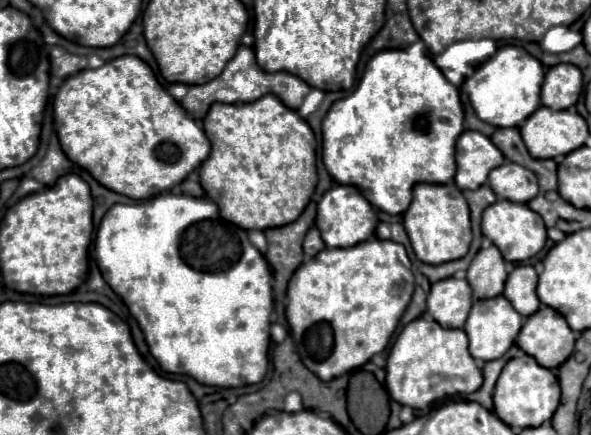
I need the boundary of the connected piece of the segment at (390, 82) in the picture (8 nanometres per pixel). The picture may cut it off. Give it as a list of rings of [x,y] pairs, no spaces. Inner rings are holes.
[[[408,47],[408,49],[386,49],[386,51],[378,51],[370,61],[368,61],[368,65],[366,65],[366,69],[364,69],[364,75],[362,75],[362,79],[360,79],[360,83],[358,83],[358,87],[352,91],[352,95],[350,97],[344,97],[344,99],[338,99],[338,101],[334,101],[332,103],[332,107],[330,107],[330,111],[328,111],[328,115],[324,117],[324,123],[322,123],[322,161],[324,161],[324,165],[326,165],[326,171],[330,173],[330,177],[336,181],[336,183],[342,183],[342,185],[354,185],[354,187],[358,187],[362,193],[364,193],[364,197],[370,201],[370,205],[372,207],[376,207],[376,209],[380,209],[380,211],[384,211],[384,213],[390,213],[390,215],[402,215],[406,209],[408,209],[408,205],[410,205],[410,197],[412,197],[412,187],[416,185],[416,183],[436,183],[436,185],[444,185],[444,183],[448,183],[452,177],[454,177],[454,173],[456,173],[456,163],[454,163],[454,145],[456,145],[456,139],[458,139],[458,135],[464,131],[464,111],[462,111],[462,103],[460,103],[460,95],[458,95],[458,89],[444,77],[444,73],[440,73],[440,69],[436,67],[436,63],[434,63],[434,59],[424,51],[424,49],[418,49],[418,47]],[[420,113],[426,113],[426,117],[428,117],[428,123],[430,123],[430,129],[428,129],[428,123],[426,123],[426,117],[418,117]],[[414,123],[416,123],[416,127],[420,129],[416,129],[414,127]],[[364,165],[368,165],[368,169],[364,169]]]

